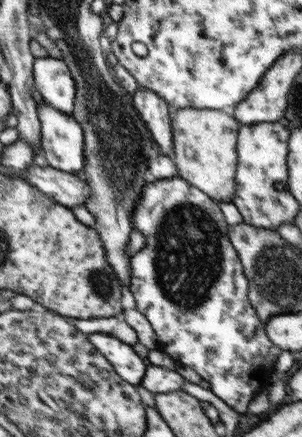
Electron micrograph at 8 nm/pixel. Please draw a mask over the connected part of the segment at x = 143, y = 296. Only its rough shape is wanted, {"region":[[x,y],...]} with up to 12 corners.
{"region":[[148,179],[130,291],[240,414],[282,352],[219,205]]}

